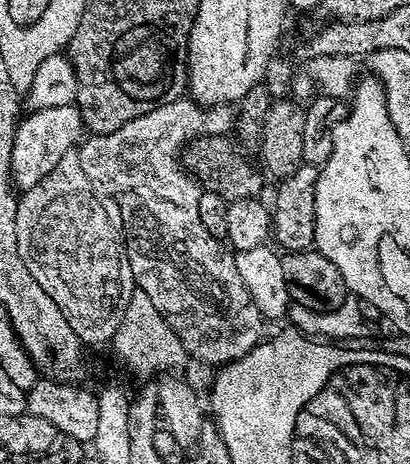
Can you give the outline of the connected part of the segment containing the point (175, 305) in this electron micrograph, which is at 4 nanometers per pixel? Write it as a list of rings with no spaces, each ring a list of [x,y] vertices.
[[[180,98],[168,104],[162,104],[160,108],[153,109],[149,114],[141,114],[137,118],[125,122],[125,126],[121,126],[109,134],[105,134],[104,136],[97,136],[94,134],[88,135],[77,148],[79,161],[81,162],[81,170],[85,170],[85,174],[91,179],[92,184],[98,186],[102,191],[104,188],[104,190],[111,195],[112,201],[110,200],[110,203],[117,209],[117,219],[119,223],[123,225],[123,243],[127,245],[129,266],[133,270],[133,278],[135,279],[138,291],[149,298],[151,305],[159,311],[159,315],[162,316],[163,319],[167,321],[169,327],[178,334],[179,341],[183,343],[184,349],[186,349],[190,355],[192,352],[197,359],[204,360],[207,364],[215,364],[214,366],[232,364],[234,360],[240,360],[242,356],[252,352],[264,339],[265,333],[263,333],[263,325],[265,325],[265,319],[263,315],[258,312],[257,306],[254,305],[253,298],[250,297],[248,290],[246,290],[245,283],[241,280],[241,276],[237,274],[235,257],[229,251],[228,245],[224,243],[224,241],[217,239],[213,234],[209,234],[209,230],[205,230],[205,226],[201,226],[201,213],[197,210],[201,185],[199,185],[194,176],[183,167],[180,156],[185,145],[192,140],[196,140],[199,136],[222,136],[230,133],[235,127],[236,119],[237,112],[232,105],[212,104],[210,106],[204,106],[195,103],[195,101],[190,98]]]

